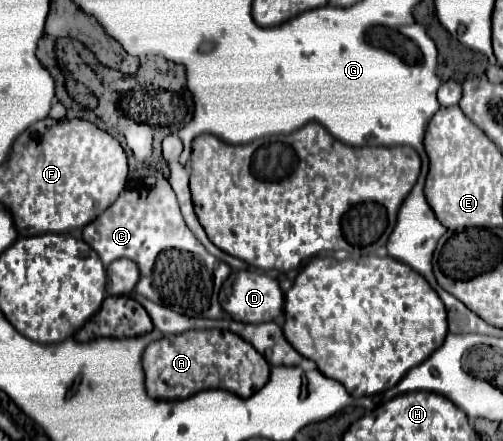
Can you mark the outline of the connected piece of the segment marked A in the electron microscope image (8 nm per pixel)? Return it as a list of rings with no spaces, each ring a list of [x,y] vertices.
[[[221,329],[187,331],[153,341],[143,353],[143,369],[147,393],[159,401],[187,399],[205,389],[225,389],[247,399],[267,383],[271,371],[267,361],[255,351],[255,347],[251,347],[251,343]]]

